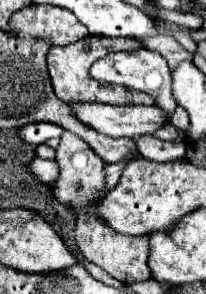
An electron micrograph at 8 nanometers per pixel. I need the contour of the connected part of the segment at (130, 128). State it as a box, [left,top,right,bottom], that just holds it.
[70,102,164,138]

